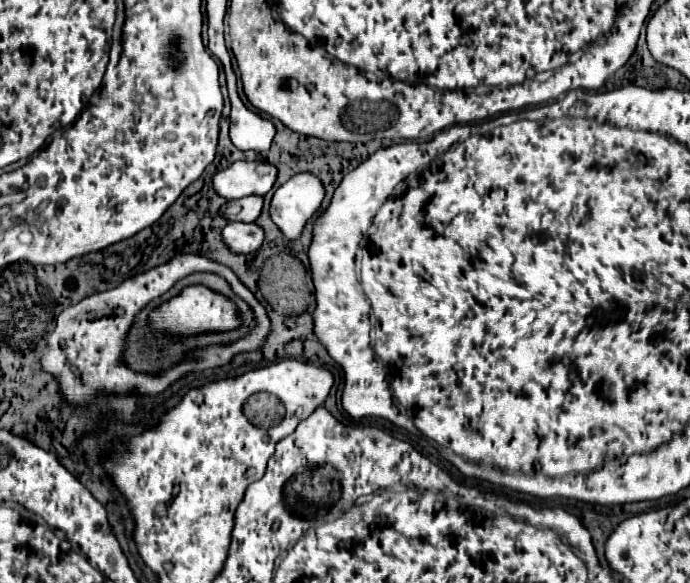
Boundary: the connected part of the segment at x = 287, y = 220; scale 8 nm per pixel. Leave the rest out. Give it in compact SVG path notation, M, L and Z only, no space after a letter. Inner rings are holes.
M299 173L275 191L271 219L287 239L299 239L307 221L321 207L323 197L323 183L311 173Z

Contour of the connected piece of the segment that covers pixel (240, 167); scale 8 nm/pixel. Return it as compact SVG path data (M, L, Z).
M235 161L213 177L215 191L225 199L241 199L247 195L265 195L277 181L277 169L265 161Z

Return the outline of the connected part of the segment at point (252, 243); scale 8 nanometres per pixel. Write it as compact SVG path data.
M229 223L223 239L233 253L255 253L265 243L265 231L257 223Z

